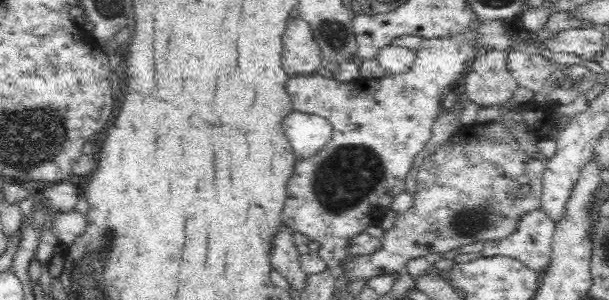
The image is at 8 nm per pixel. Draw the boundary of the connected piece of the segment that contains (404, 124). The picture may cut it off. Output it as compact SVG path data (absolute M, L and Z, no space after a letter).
M479 21L478 23L472 23L472 27L466 29L466 33L452 34L448 35L448 37L423 39L420 47L414 53L414 63L412 63L412 67L403 74L386 74L380 78L362 79L362 83L356 83L339 82L333 77L325 78L316 73L309 76L291 76L285 83L285 90L292 100L293 108L296 111L322 116L329 120L333 129L331 140L328 141L316 155L308 157L306 160L295 161L293 175L286 185L287 199L282 209L283 223L290 230L303 233L308 237L309 241L320 244L318 251L319 256L326 262L328 269L333 270L335 265L338 265L340 261L347 257L348 243L350 243L358 233L362 233L365 229L368 229L370 225L377 225L384 213L390 209L390 204L392 203L392 200L394 200L394 197L396 197L398 193L404 191L406 175L411 171L412 163L414 163L416 155L426 147L426 143L428 143L428 139L430 139L430 136L432 135L432 129L436 118L448 103L450 90L457 85L460 79L462 79L463 76L461 76L460 73L465 74L467 68L471 65L472 59L478 55L478 53L476 53L477 43L475 43L475 41L481 39L480 31L482 25L483 23Z

